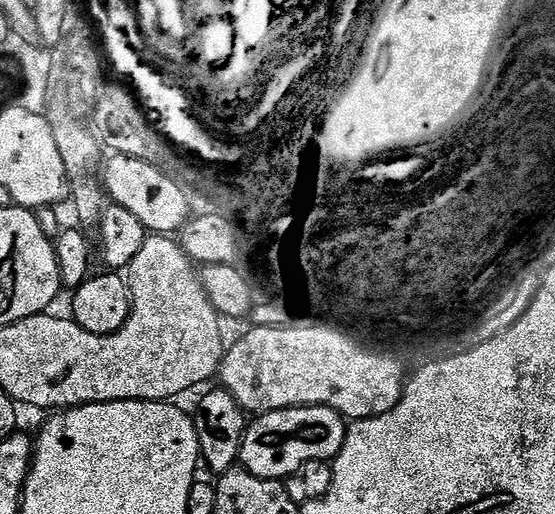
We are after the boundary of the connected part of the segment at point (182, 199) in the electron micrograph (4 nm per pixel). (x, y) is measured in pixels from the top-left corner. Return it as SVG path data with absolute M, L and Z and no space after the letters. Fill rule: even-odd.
M113 154L111 158L112 160L109 163L107 160L102 167L104 190L108 192L111 202L117 207L134 213L134 217L142 221L145 232L167 236L179 232L190 219L189 192L144 160L120 154Z

